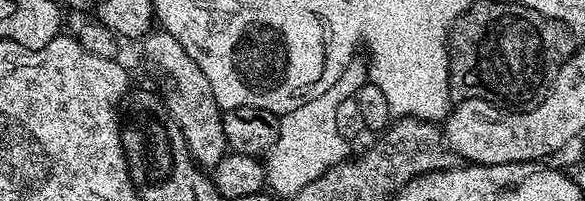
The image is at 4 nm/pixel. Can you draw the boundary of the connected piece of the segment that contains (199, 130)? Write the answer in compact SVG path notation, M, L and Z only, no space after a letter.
M157 29L150 32L144 38L142 42L143 49L145 51L146 57L157 67L169 76L167 81L169 88L165 91L165 103L163 99L163 105L165 105L168 111L171 113L172 122L180 129L184 135L184 139L187 141L189 153L194 159L194 162L198 166L205 169L211 169L222 157L228 152L229 146L226 141L226 133L223 131L222 123L222 110L218 103L215 101L214 93L211 90L211 83L204 76L203 71L200 69L199 65L195 64L193 58L190 54L183 49L182 45L179 43L178 39L168 31L164 29Z

